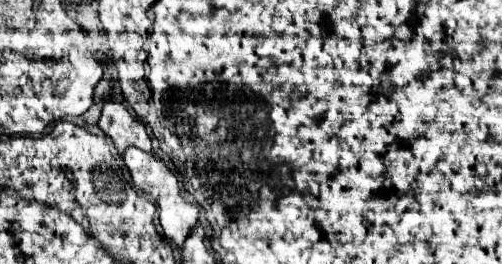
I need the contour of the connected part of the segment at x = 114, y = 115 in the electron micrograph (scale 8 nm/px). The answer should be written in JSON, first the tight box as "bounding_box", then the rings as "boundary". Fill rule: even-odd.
{"bounding_box":[99,101,153,153],"boundary":[[[117,101],[105,103],[105,107],[101,111],[101,119],[99,119],[99,129],[107,137],[111,137],[111,141],[115,143],[119,153],[123,153],[127,147],[137,147],[137,149],[149,151],[149,153],[153,151],[145,125],[141,121],[137,121],[123,107],[123,103],[117,103]]]}

